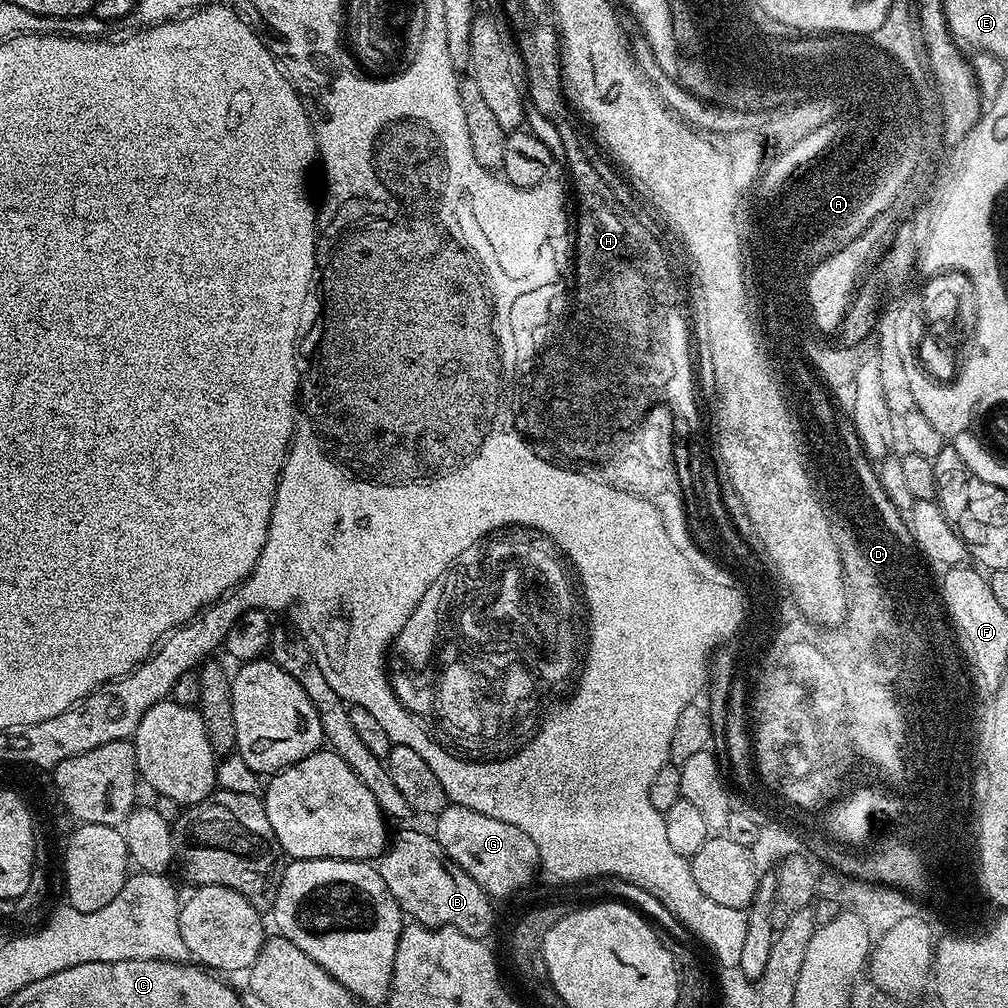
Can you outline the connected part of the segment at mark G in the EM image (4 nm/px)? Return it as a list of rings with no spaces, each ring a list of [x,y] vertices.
[[[449,803],[435,816],[434,824],[436,841],[444,853],[459,868],[466,870],[466,874],[470,874],[470,878],[482,886],[487,896],[508,896],[526,887],[540,868],[540,855],[538,846],[534,846],[534,838],[530,838],[530,834],[522,834],[518,826],[510,826],[510,822],[478,814],[478,810],[470,810],[470,806]]]

